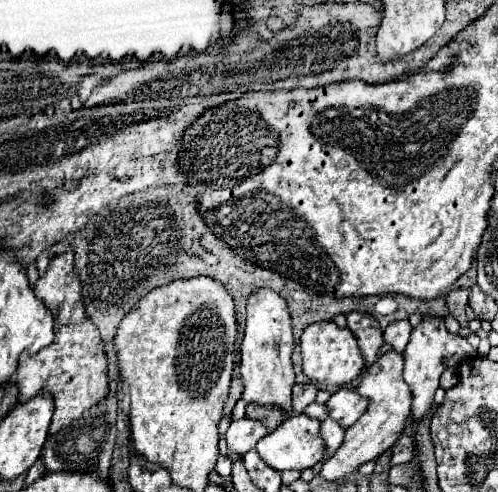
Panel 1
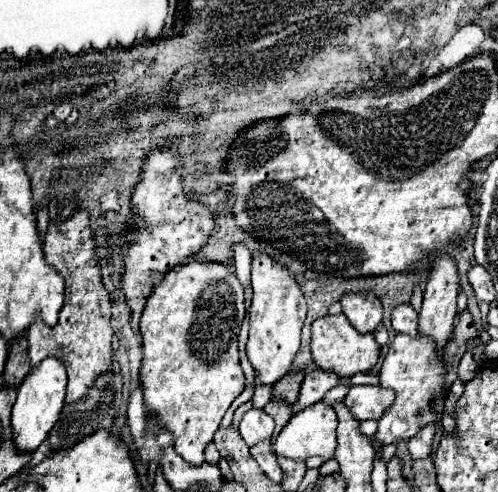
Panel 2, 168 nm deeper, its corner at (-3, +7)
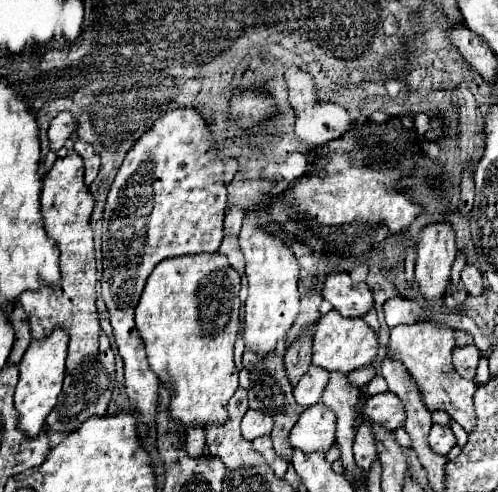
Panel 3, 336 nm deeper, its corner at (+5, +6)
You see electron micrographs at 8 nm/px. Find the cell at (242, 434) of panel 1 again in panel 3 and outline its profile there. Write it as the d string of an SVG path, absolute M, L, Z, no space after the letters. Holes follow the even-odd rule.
M248 410L242 420L242 436L246 440L254 440L258 436L270 434L272 426L274 426L274 420L268 414L264 414L260 410Z

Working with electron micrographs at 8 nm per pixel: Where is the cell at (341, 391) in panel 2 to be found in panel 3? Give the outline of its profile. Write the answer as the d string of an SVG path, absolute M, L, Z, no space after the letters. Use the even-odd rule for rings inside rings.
M368 366L368 368L358 368L358 370L350 372L350 374L348 374L348 378L350 378L350 382L352 382L352 384L364 386L364 384L368 384L376 374L378 374L378 372L376 372L376 368Z

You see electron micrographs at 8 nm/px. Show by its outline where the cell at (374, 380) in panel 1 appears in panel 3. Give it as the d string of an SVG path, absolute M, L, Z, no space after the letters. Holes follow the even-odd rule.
M422 318L414 326L396 326L390 334L388 350L404 362L410 374L416 378L416 384L422 392L424 406L432 410L448 412L468 434L476 428L476 412L472 404L472 396L476 392L476 384L464 380L456 374L452 366L452 348L454 348L454 328L432 324L428 318Z

